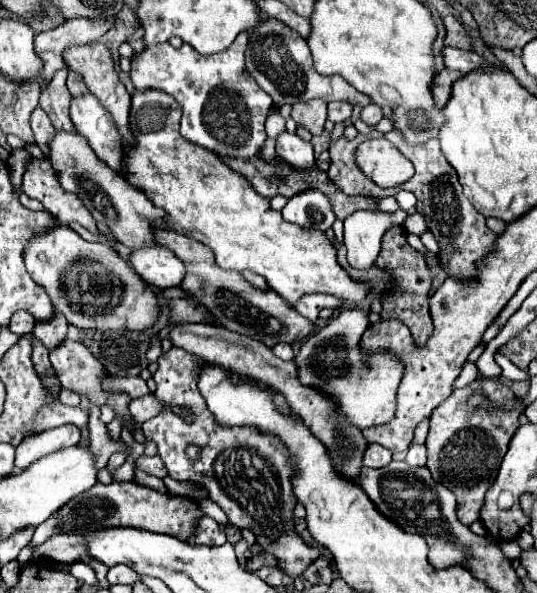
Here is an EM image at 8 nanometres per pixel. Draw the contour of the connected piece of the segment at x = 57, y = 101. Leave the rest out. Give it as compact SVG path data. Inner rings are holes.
M60 69L54 73L52 81L42 89L42 95L40 95L40 107L48 113L52 125L58 129L58 131L72 131L76 133L72 121L70 121L70 115L68 115L68 107L70 107L70 93L66 89L66 75L68 71L66 69Z

